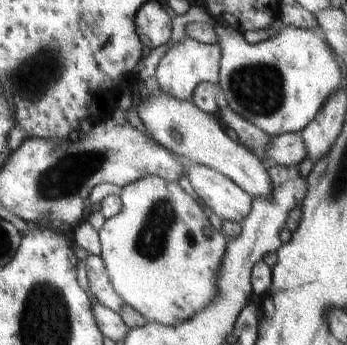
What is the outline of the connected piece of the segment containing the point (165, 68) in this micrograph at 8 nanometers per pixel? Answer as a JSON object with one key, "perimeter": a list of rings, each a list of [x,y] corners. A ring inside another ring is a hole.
{"perimeter":[[[184,36],[182,40],[175,44],[160,59],[155,77],[162,93],[169,94],[171,97],[192,101],[192,97],[197,84],[200,82],[211,82],[212,84],[219,82],[219,60],[221,57],[221,48],[218,43],[215,45],[207,45]]]}

